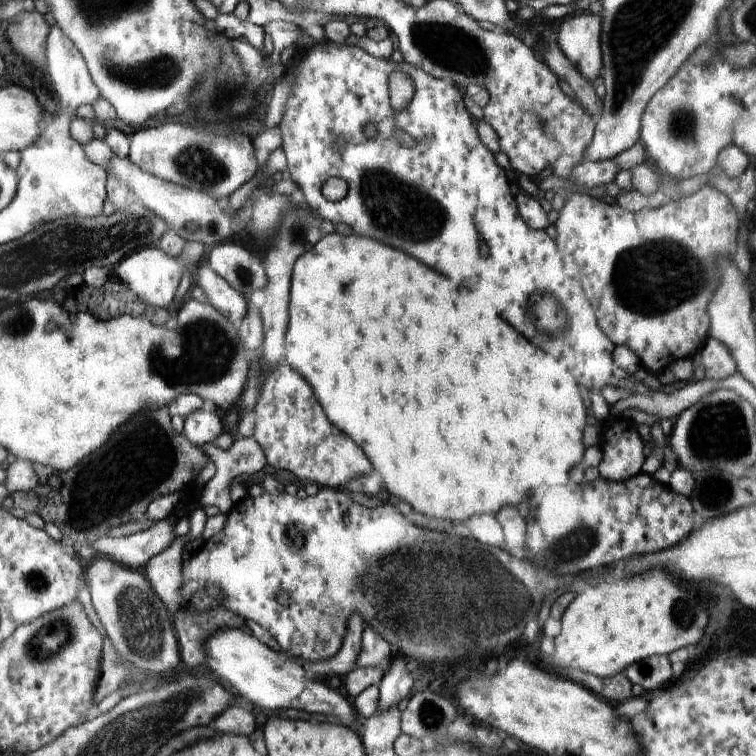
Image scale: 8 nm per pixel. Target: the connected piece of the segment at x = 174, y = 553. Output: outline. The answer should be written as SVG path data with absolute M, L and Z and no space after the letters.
M184 538L176 540L166 550L153 556L146 564L146 576L163 600L168 614L173 617L181 606L181 582L183 574L181 566L184 563Z

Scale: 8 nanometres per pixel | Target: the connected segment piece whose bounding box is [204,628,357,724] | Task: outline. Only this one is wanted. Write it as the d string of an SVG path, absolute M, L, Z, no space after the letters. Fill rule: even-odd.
M225 628L214 631L205 642L205 659L209 667L216 672L216 677L222 681L230 682L242 696L245 696L262 706L262 708L298 708L306 712L320 712L320 714L332 714L336 718L348 720L348 724L356 721L356 714L352 714L350 699L342 698L335 690L326 688L324 684L308 678L316 678L310 673L302 676L300 666L290 663L289 656L282 650L276 651L267 647L256 639L254 635L248 634L243 628Z

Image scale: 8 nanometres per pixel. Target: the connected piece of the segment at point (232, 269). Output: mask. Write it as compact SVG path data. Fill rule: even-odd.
M231 241L216 244L208 256L210 268L236 292L249 297L267 285L263 260Z

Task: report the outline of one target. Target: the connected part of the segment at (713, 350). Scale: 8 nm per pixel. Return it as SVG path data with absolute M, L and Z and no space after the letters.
M708 336L700 350L702 356L702 368L705 378L709 381L721 381L734 375L737 364L725 344Z

